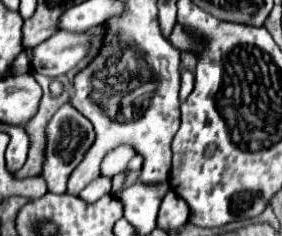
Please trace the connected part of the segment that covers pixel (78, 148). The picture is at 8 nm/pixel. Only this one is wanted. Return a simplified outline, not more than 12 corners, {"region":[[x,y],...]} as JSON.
{"region":[[64,104],[46,126],[42,176],[66,192],[88,152],[88,120]]}

